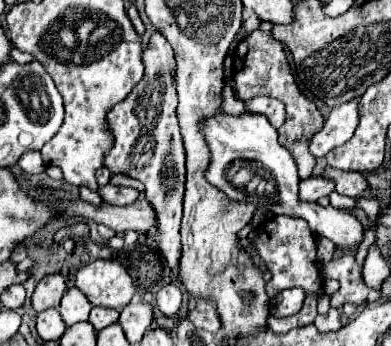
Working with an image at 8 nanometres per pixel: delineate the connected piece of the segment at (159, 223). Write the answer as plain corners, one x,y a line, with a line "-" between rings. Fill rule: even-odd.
160,32
150,36
150,42
142,52
142,62
142,80
120,104
112,106
106,114
106,126
114,136
114,144
104,154
104,166
110,170
110,174
124,174
140,180
146,186
146,200
156,212
156,244
164,254
172,274
178,276
178,260
182,256
180,220
186,184
186,152
176,116
176,60
172,46
166,44
166,38

